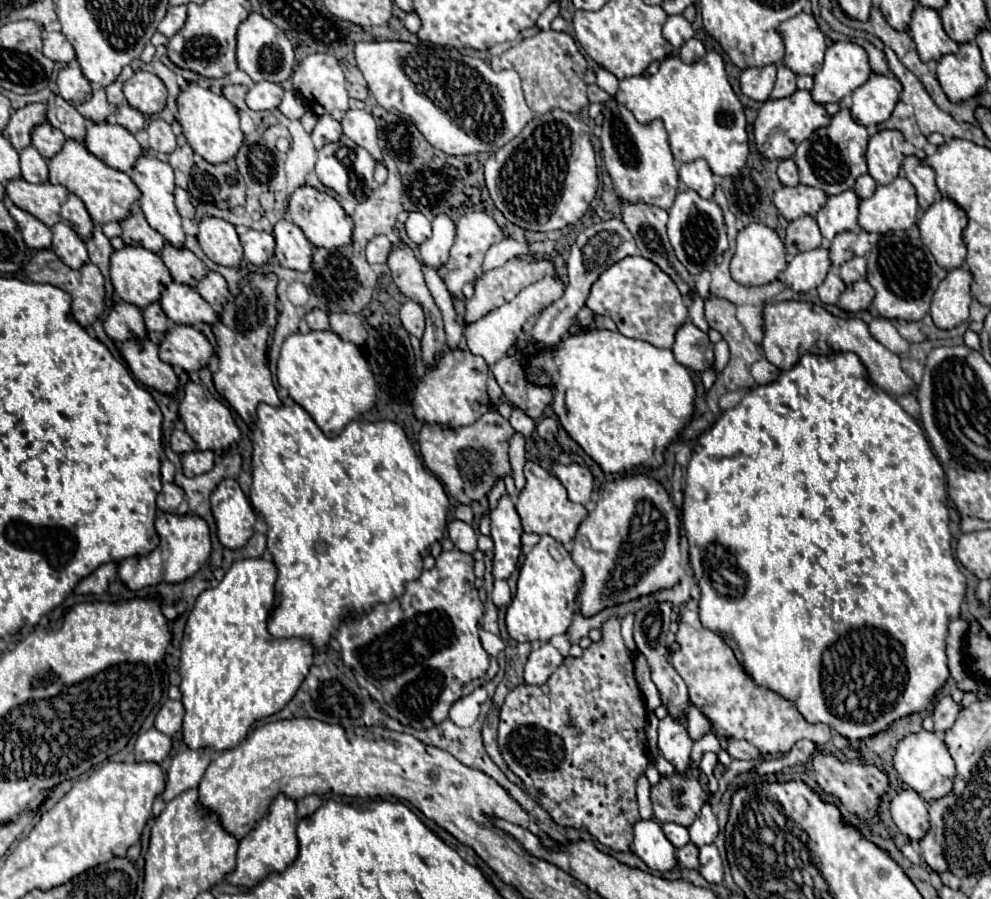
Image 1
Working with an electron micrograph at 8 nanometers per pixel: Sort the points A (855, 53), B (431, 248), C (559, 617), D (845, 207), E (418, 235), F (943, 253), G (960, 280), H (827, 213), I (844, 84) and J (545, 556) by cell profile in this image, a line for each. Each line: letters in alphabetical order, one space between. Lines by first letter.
A I
B
C J
D H
E
F
G

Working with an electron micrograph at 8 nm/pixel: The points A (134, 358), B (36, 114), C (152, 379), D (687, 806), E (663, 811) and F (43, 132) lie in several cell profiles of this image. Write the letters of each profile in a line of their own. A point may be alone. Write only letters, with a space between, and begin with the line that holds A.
A C
B
D E
F

